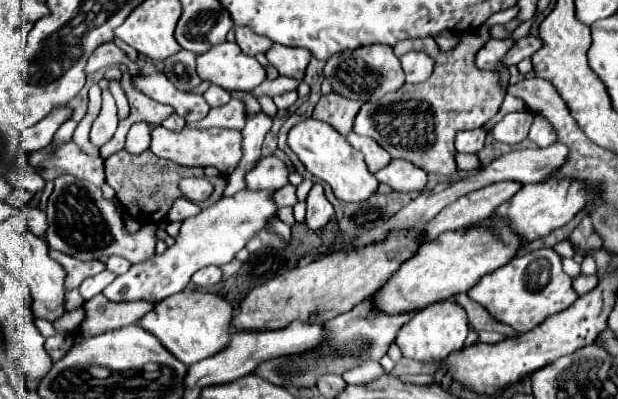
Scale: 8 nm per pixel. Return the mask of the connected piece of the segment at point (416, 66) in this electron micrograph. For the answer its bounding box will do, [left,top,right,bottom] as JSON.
[401,52,435,84]

